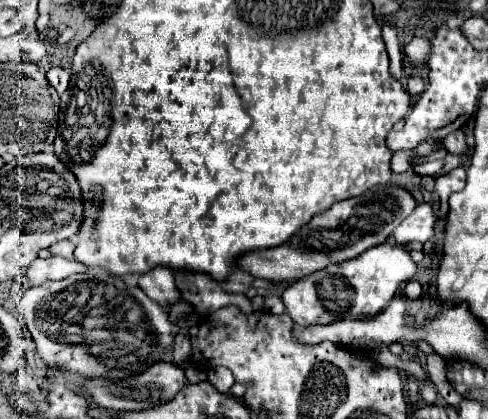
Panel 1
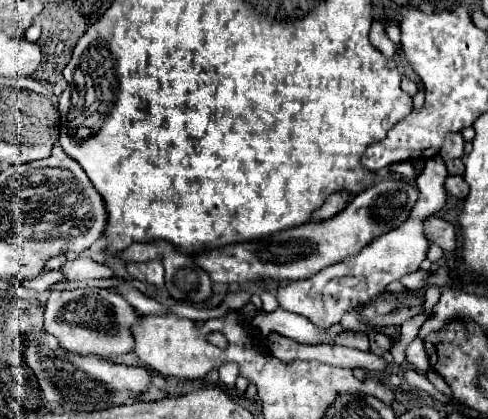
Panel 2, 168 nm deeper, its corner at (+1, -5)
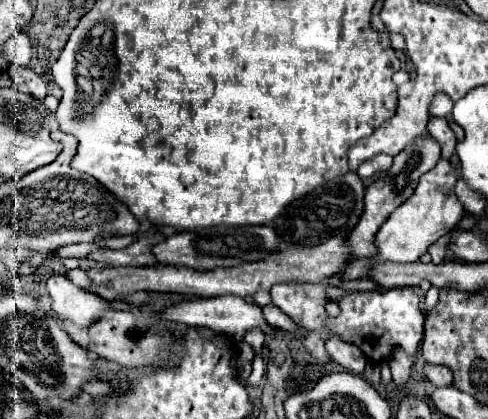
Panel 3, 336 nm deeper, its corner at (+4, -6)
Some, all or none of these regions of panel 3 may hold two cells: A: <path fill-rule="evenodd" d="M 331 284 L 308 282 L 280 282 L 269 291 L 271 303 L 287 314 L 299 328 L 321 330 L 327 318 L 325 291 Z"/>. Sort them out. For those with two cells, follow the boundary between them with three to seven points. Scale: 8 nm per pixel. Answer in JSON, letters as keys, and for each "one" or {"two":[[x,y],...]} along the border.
{"A":"one"}

